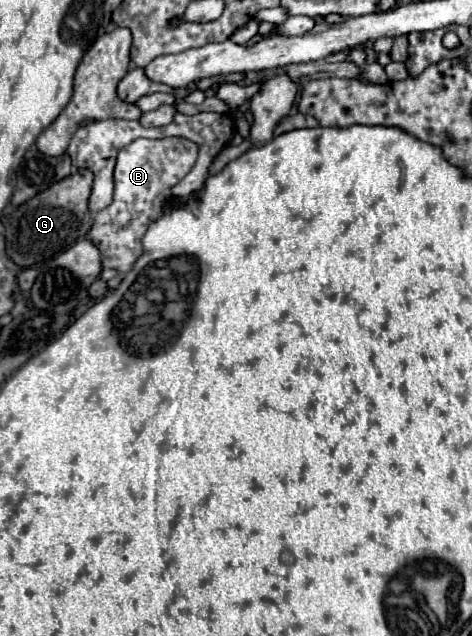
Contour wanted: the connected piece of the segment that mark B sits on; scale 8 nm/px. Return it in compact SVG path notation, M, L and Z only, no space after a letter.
M139 138L119 152L113 202L107 208L95 212L93 226L89 230L89 240L99 246L103 268L113 268L121 274L131 270L143 252L141 238L145 230L161 216L163 208L171 200L171 186L193 168L197 152L199 146L195 146L195 142L187 142L187 138Z

